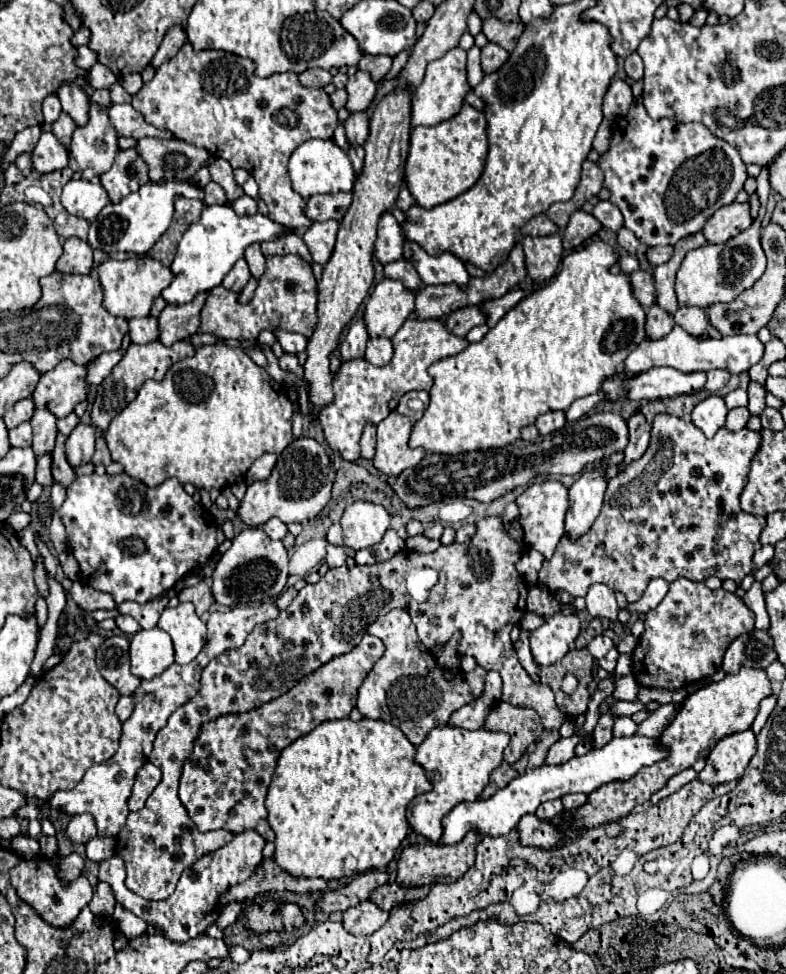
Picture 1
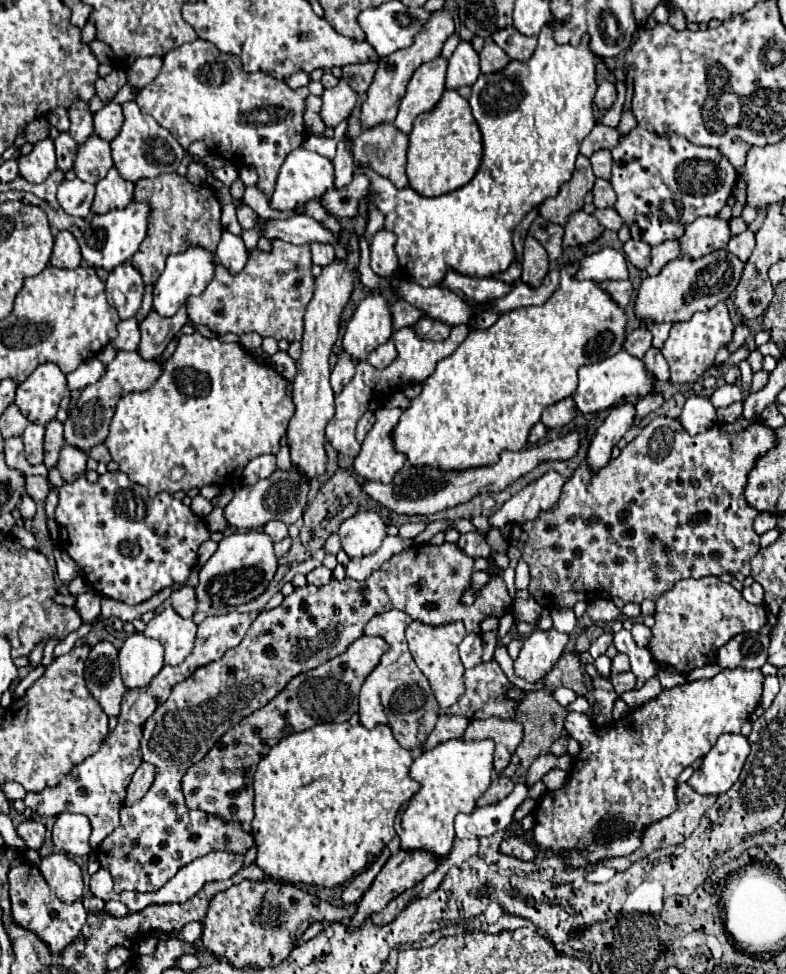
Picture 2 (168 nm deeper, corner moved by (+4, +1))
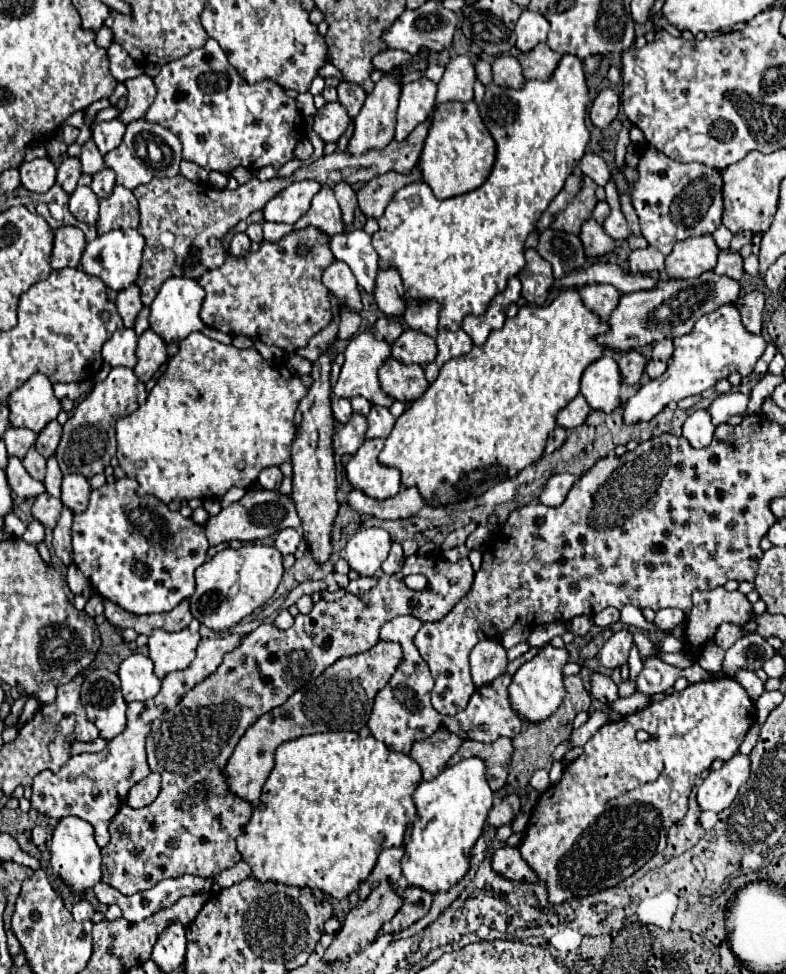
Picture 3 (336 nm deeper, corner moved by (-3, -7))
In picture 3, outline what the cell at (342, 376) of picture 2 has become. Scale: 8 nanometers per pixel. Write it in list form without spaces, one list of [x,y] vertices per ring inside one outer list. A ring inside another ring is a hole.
[[[335,398],[333,404],[331,404],[331,408],[335,412],[337,424],[343,424],[343,420],[347,420],[347,416],[351,416],[351,412],[353,412],[349,398]]]

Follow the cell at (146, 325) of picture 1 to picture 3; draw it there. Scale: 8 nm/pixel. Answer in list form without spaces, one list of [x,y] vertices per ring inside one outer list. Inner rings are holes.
[[[121,328],[117,330],[111,340],[103,346],[103,360],[107,364],[115,366],[127,366],[133,368],[137,364],[137,334],[133,328]]]

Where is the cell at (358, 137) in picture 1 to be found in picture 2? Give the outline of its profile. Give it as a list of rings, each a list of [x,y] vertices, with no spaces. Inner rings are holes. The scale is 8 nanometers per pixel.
[[[350,140],[338,142],[338,152],[332,160],[332,166],[334,166],[334,188],[342,188],[352,182],[354,162],[352,162],[352,152],[350,152]]]

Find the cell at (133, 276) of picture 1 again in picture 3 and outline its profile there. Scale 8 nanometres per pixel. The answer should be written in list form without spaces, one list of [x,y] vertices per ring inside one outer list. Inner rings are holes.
[[[131,284],[129,288],[121,290],[121,292],[117,294],[115,304],[117,304],[119,316],[123,318],[125,326],[127,326],[127,328],[133,328],[135,318],[137,318],[137,314],[139,314],[139,312],[141,312],[141,308],[143,308],[139,286],[137,286],[137,284]]]

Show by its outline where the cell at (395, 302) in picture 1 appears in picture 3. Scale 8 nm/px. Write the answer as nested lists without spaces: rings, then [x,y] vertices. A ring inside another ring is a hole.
[[[369,328],[365,332],[359,332],[355,334],[347,348],[345,348],[345,364],[341,366],[341,374],[339,374],[339,380],[331,392],[333,398],[339,398],[339,396],[345,396],[345,398],[353,398],[353,396],[363,396],[367,398],[371,404],[379,404],[379,406],[385,406],[385,408],[391,408],[391,404],[395,402],[395,398],[391,398],[389,394],[385,394],[379,386],[379,380],[377,380],[377,370],[379,366],[391,356],[391,342],[383,340],[383,338],[377,338],[375,332]]]

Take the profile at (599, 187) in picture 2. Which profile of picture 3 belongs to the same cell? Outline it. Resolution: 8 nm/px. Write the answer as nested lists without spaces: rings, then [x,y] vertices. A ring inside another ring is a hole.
[[[585,154],[579,162],[579,170],[585,170],[585,174],[597,184],[605,186],[611,180],[611,170],[605,164],[605,160],[599,154]]]

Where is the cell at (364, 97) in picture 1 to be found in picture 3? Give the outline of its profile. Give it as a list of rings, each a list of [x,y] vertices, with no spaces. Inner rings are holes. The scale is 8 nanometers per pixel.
[[[327,102],[321,110],[317,110],[313,128],[325,142],[337,142],[339,136],[347,130],[349,122],[351,118],[341,102]]]

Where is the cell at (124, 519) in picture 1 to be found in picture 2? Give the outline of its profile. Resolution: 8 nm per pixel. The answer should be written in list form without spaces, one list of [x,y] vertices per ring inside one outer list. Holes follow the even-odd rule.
[[[120,470],[106,472],[96,482],[88,482],[80,476],[72,484],[64,484],[60,488],[56,522],[60,524],[62,550],[66,550],[82,568],[86,580],[94,586],[94,592],[126,604],[140,604],[164,588],[186,584],[198,562],[198,546],[210,538],[204,520],[194,516],[188,506],[172,498],[168,492],[160,492],[150,498],[144,486],[130,482],[130,478]]]

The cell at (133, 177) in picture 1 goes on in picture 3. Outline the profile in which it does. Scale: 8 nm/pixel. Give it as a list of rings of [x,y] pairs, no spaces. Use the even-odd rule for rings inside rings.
[[[115,184],[113,194],[99,200],[99,220],[97,232],[109,232],[111,228],[137,228],[139,226],[139,208],[137,198],[131,190]]]

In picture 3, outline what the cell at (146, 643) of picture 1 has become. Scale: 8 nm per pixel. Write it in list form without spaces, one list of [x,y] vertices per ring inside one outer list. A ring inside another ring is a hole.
[[[131,654],[119,666],[121,690],[127,702],[149,700],[161,690],[161,680],[155,676],[155,664],[145,654]]]

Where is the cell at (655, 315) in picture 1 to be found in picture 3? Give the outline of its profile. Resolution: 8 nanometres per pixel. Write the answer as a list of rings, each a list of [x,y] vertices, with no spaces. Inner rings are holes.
[[[627,350],[619,358],[619,368],[623,372],[623,382],[625,384],[637,384],[643,376],[645,364],[647,364],[647,360],[639,350]]]

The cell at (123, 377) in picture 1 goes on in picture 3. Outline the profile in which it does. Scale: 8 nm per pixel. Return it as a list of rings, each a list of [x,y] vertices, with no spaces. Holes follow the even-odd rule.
[[[113,368],[101,384],[95,384],[93,392],[75,408],[73,418],[69,418],[63,426],[63,438],[57,448],[57,462],[63,474],[81,472],[83,476],[91,478],[103,472],[103,468],[115,456],[115,422],[125,416],[125,412],[137,410],[145,398],[145,384],[131,368]]]

